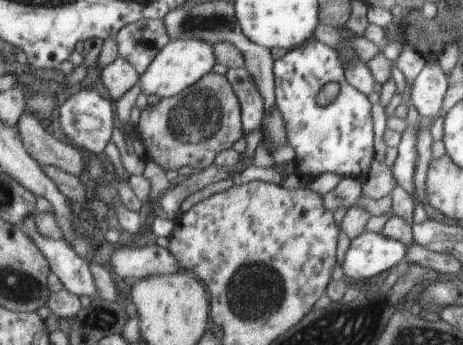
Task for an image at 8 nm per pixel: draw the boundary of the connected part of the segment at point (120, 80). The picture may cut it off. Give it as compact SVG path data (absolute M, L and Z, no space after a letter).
M118 57L113 63L102 68L102 83L116 102L139 83L139 77L134 67L122 57Z

